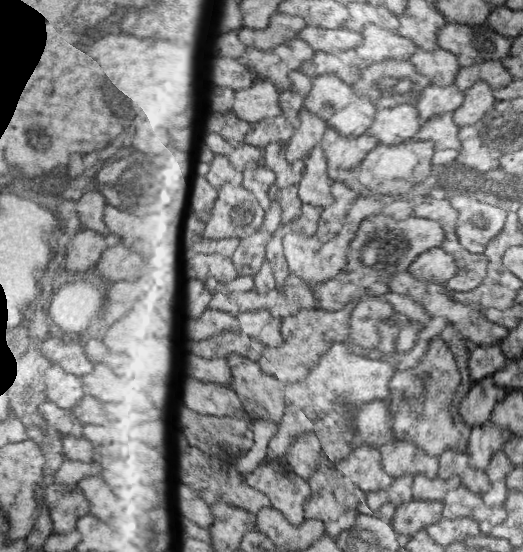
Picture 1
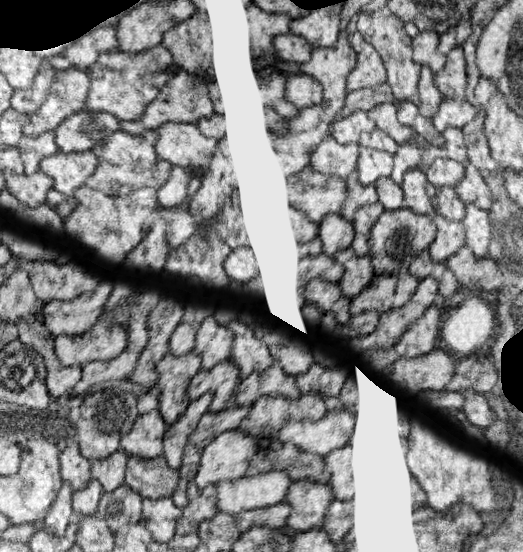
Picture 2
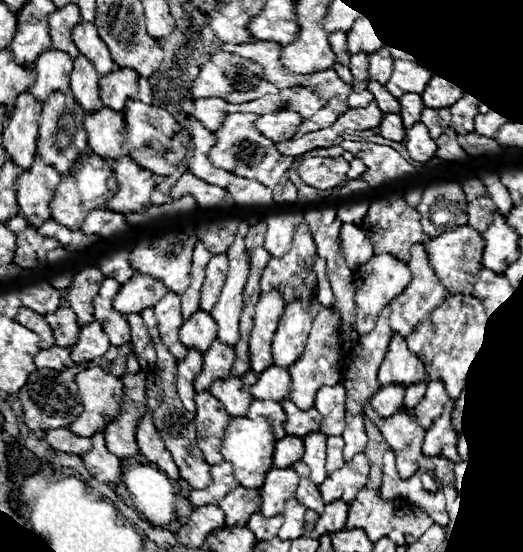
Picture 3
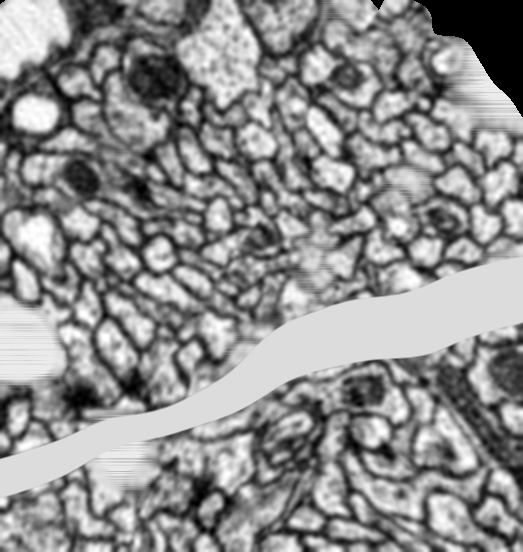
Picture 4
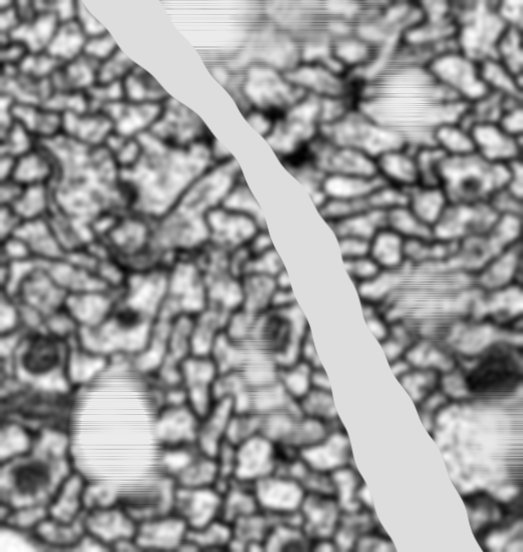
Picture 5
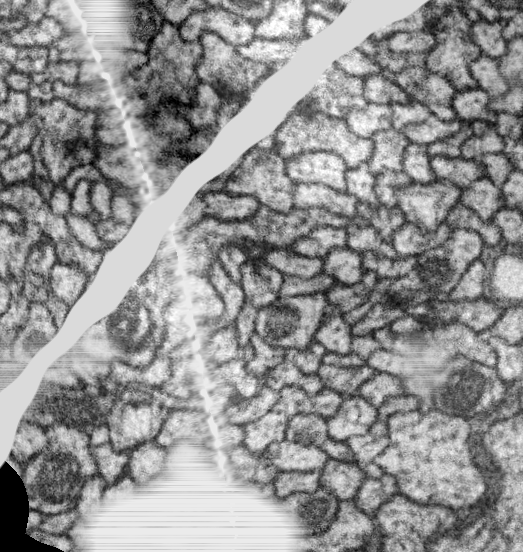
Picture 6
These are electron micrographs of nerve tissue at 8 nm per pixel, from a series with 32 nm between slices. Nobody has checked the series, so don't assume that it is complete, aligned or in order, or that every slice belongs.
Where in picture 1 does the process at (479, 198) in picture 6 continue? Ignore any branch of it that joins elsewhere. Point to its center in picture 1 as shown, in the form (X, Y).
(109, 386)

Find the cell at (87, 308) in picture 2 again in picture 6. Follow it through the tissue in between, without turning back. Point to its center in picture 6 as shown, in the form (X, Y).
(67, 283)

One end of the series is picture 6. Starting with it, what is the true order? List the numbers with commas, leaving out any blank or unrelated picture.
6, 1, 4, 3, 5, 2

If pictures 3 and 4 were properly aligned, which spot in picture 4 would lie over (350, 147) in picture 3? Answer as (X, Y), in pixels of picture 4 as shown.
(296, 468)

